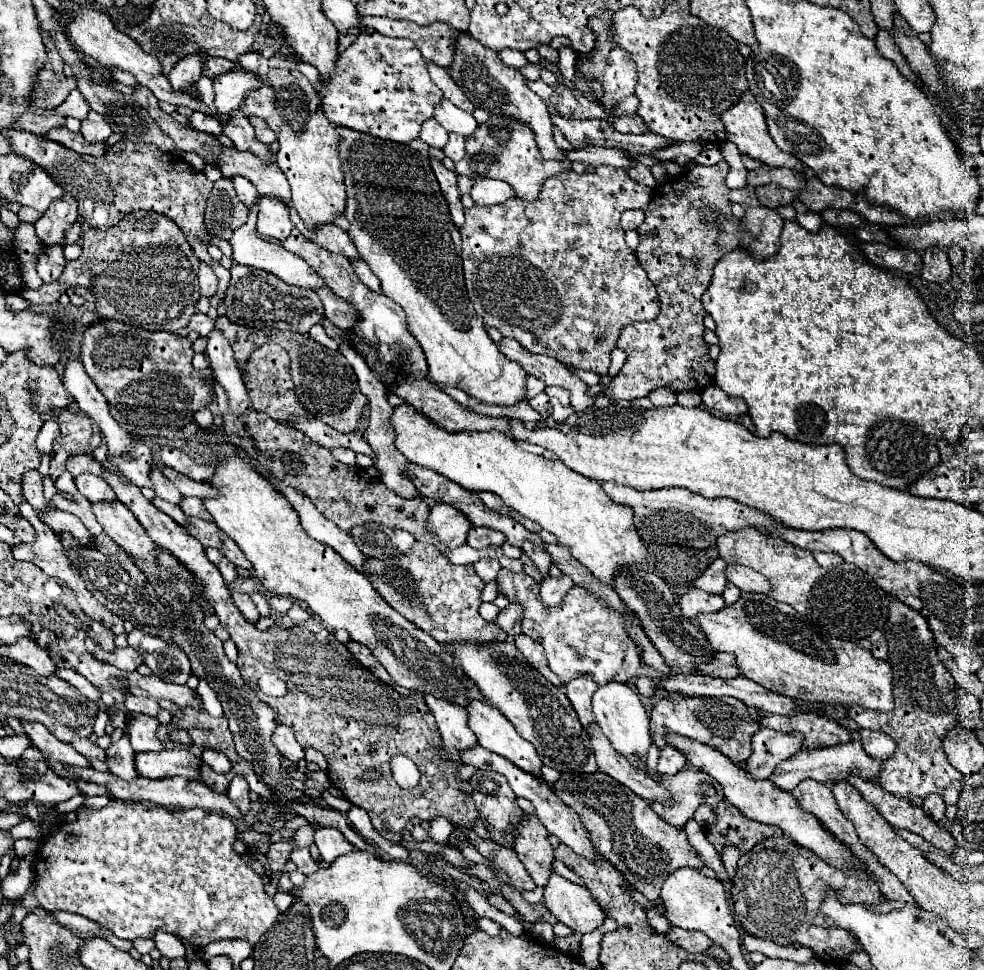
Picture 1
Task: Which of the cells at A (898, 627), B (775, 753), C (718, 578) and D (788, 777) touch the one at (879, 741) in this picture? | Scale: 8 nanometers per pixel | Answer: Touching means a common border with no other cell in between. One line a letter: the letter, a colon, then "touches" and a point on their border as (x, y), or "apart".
A: touches (887, 735)
B: apart
C: apart
D: touches (866, 751)

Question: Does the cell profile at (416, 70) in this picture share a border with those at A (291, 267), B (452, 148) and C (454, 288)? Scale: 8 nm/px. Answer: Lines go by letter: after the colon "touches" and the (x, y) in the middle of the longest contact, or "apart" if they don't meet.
A: apart
B: apart
C: touches (371, 135)

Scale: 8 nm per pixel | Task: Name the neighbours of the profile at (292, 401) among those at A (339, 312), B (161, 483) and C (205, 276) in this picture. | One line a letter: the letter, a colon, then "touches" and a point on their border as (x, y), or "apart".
A: apart
B: apart
C: apart

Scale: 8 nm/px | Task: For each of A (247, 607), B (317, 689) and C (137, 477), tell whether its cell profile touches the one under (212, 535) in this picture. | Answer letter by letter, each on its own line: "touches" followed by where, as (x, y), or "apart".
A: apart
B: touches (194, 537)
C: apart

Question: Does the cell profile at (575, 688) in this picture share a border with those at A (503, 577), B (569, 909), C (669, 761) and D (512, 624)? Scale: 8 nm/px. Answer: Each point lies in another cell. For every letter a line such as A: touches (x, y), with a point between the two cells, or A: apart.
A: touches (583, 674)
B: apart
C: apart
D: apart

